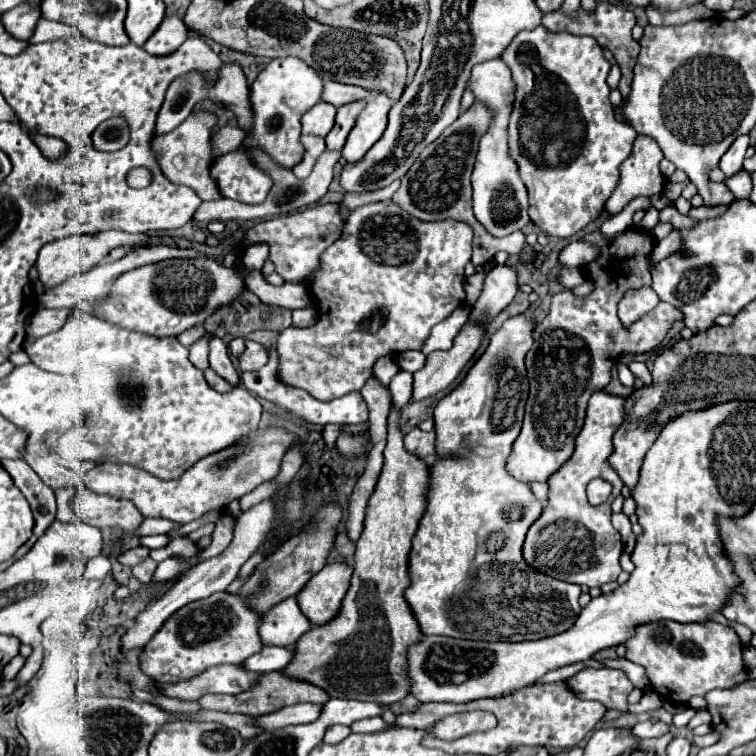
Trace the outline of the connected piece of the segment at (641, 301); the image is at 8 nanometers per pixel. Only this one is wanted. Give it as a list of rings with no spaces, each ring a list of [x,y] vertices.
[[[642,286],[638,290],[630,290],[624,294],[624,298],[618,302],[618,318],[624,328],[628,328],[632,322],[648,314],[656,308],[660,298],[654,294],[650,286]]]

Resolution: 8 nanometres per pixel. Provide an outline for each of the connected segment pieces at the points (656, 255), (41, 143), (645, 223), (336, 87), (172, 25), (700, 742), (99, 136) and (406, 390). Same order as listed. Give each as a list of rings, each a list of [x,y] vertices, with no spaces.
[[[672,230],[666,238],[658,240],[656,246],[654,246],[654,250],[652,250],[652,254],[650,254],[650,268],[652,268],[656,262],[660,262],[664,256],[672,254],[672,250],[676,250],[678,244],[680,244],[680,234],[678,234],[678,230]]]
[[[34,136],[34,142],[36,142],[38,148],[44,152],[44,156],[46,156],[46,158],[52,158],[52,160],[60,158],[60,156],[64,154],[64,150],[66,150],[66,144],[64,144],[62,140],[58,140],[58,138]]]
[[[650,206],[648,210],[646,210],[646,216],[642,218],[642,222],[638,224],[638,226],[634,226],[634,228],[640,228],[640,230],[646,230],[646,232],[650,232],[656,224],[659,222],[659,211],[654,208],[654,206]]]
[[[326,82],[322,100],[330,102],[334,106],[344,106],[344,104],[350,104],[350,102],[356,102],[356,100],[366,100],[368,96],[370,96],[370,92],[360,88],[360,86],[348,86],[348,84],[340,84],[340,82]]]
[[[166,16],[166,20],[160,24],[160,28],[150,36],[150,40],[144,44],[144,50],[154,56],[166,56],[178,50],[178,46],[186,40],[186,26],[176,16]]]
[[[714,730],[703,736],[694,736],[693,743],[699,748],[705,748],[718,742],[720,734]]]
[[[116,116],[116,118],[102,122],[92,134],[94,148],[96,150],[108,150],[108,152],[120,150],[124,144],[130,142],[128,138],[130,138],[130,126],[122,116]]]
[[[400,370],[400,374],[396,374],[390,382],[390,394],[394,398],[396,406],[406,406],[410,396],[412,396],[412,374],[406,370]]]

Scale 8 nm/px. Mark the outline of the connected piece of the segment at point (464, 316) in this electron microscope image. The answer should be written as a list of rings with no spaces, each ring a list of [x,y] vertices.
[[[462,304],[446,320],[442,320],[438,326],[434,326],[434,330],[430,332],[430,336],[426,338],[426,342],[422,346],[422,352],[428,356],[430,352],[436,352],[436,350],[450,350],[456,334],[468,322],[470,310],[472,310],[470,304]]]

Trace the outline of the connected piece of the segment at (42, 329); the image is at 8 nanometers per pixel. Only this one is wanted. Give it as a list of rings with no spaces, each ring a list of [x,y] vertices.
[[[39,308],[36,310],[27,324],[25,321],[26,335],[29,337],[39,338],[44,334],[56,332],[58,328],[62,328],[62,324],[66,322],[68,314],[71,314],[72,309],[47,309]]]

